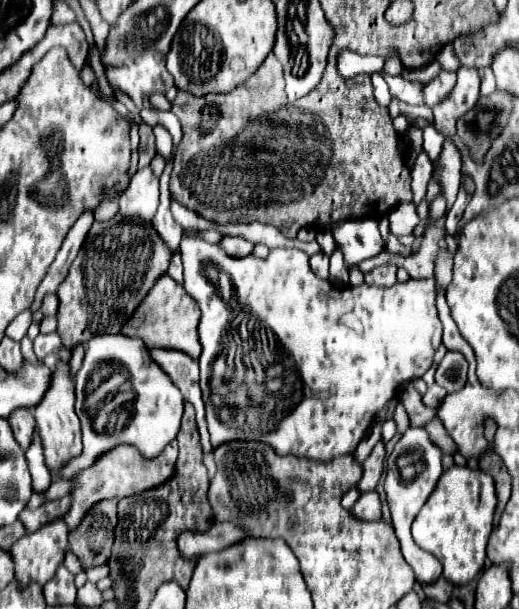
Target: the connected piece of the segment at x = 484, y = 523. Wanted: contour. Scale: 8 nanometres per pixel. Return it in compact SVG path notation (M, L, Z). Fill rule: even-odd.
M453 466L443 472L437 488L413 520L415 542L443 564L443 578L457 586L469 584L485 566L485 548L493 528L497 496L493 478L481 470Z

